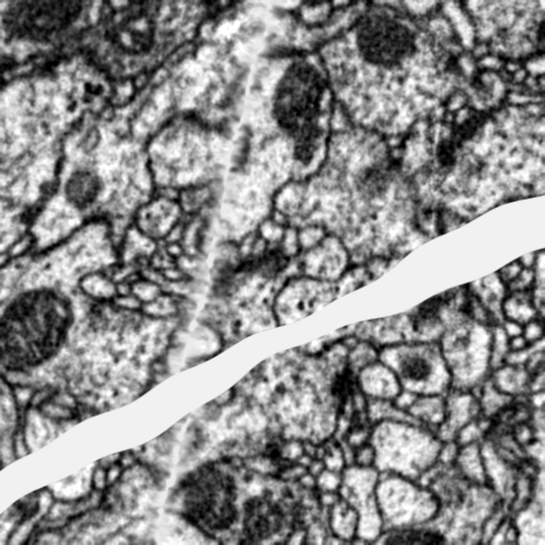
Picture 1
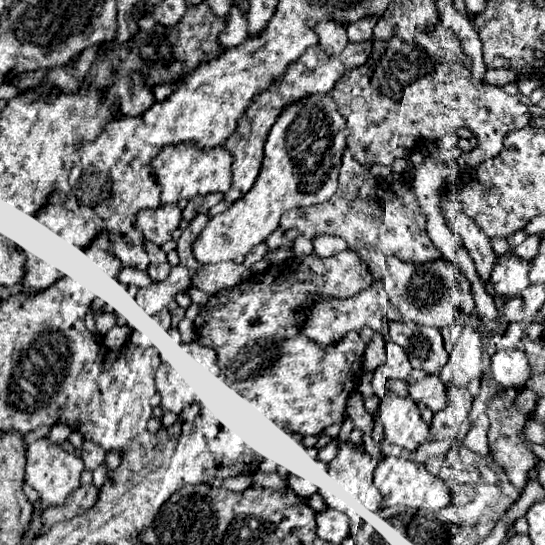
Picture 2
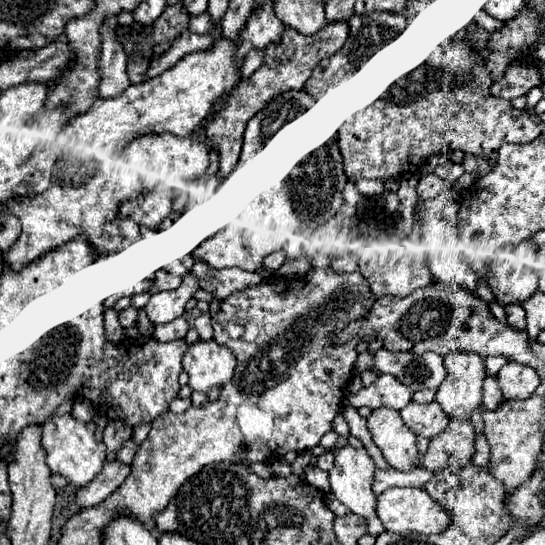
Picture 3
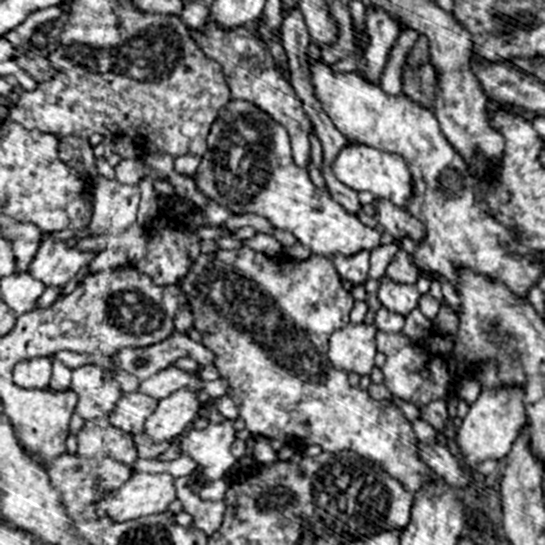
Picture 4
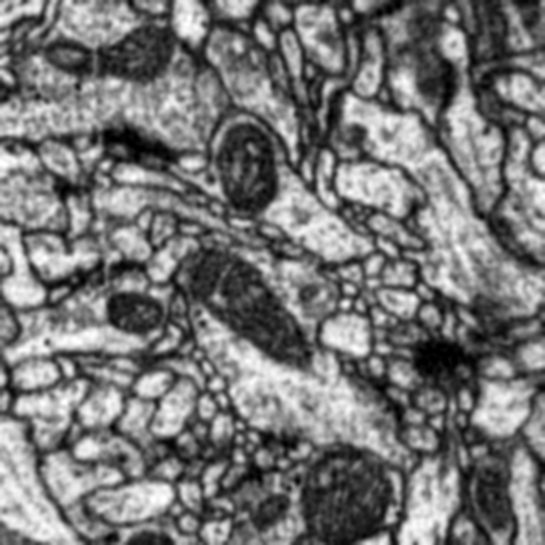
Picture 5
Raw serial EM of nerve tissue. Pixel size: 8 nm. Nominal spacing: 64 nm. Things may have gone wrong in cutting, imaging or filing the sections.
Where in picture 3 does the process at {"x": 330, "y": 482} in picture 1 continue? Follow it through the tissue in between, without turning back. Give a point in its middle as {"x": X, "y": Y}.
{"x": 320, "y": 479}

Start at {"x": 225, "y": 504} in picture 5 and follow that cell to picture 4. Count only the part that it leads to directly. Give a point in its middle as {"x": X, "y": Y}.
{"x": 214, "y": 492}

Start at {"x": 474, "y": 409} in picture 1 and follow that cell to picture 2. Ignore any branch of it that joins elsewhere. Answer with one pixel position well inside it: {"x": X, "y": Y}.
{"x": 453, "y": 423}

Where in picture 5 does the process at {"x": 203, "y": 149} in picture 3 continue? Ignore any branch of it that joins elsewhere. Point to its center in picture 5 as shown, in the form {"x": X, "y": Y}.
{"x": 386, "y": 190}

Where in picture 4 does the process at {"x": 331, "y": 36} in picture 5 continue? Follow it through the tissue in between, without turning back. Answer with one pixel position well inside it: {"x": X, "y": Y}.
{"x": 322, "y": 29}

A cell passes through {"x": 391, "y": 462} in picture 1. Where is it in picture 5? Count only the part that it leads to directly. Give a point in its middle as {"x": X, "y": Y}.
{"x": 171, "y": 418}

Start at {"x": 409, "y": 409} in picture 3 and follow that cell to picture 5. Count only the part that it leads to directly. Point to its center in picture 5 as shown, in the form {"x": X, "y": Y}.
{"x": 133, "y": 423}

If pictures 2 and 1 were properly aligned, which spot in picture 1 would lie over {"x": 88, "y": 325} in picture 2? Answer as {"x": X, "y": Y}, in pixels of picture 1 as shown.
{"x": 83, "y": 293}

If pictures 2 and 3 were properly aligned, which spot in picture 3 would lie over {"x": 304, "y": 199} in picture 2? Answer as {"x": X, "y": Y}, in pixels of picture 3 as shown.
{"x": 305, "y": 218}

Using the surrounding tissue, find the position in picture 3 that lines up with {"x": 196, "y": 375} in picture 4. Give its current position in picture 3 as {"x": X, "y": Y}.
{"x": 366, "y": 387}

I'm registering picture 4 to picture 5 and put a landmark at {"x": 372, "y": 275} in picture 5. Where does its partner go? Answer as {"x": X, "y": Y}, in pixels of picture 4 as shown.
{"x": 380, "y": 276}

